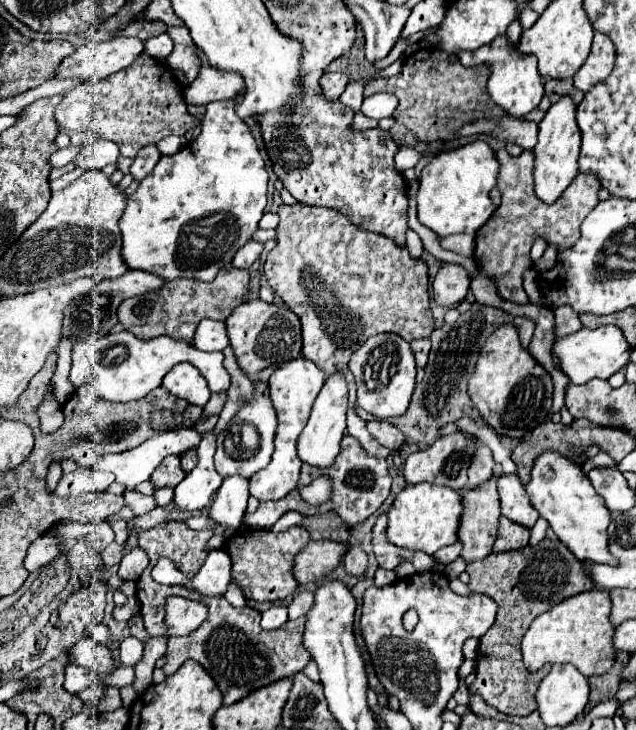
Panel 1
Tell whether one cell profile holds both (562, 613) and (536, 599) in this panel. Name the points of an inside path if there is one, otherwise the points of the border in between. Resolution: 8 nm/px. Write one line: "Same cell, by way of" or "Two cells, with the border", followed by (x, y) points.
Two cells, with the border (522, 654), (522, 639), (536, 617), (549, 611), (568, 597), (573, 597), (578, 595), (578, 593), (591, 591), (595, 588)

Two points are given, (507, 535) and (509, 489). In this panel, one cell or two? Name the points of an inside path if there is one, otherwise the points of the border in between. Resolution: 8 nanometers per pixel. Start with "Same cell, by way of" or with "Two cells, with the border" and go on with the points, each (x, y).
Two cells, with the border (501, 515), (505, 515), (506, 517), (508, 517), (508, 519), (516, 521), (516, 523), (520, 523), (520, 525), (525, 525), (527, 528), (530, 528)

